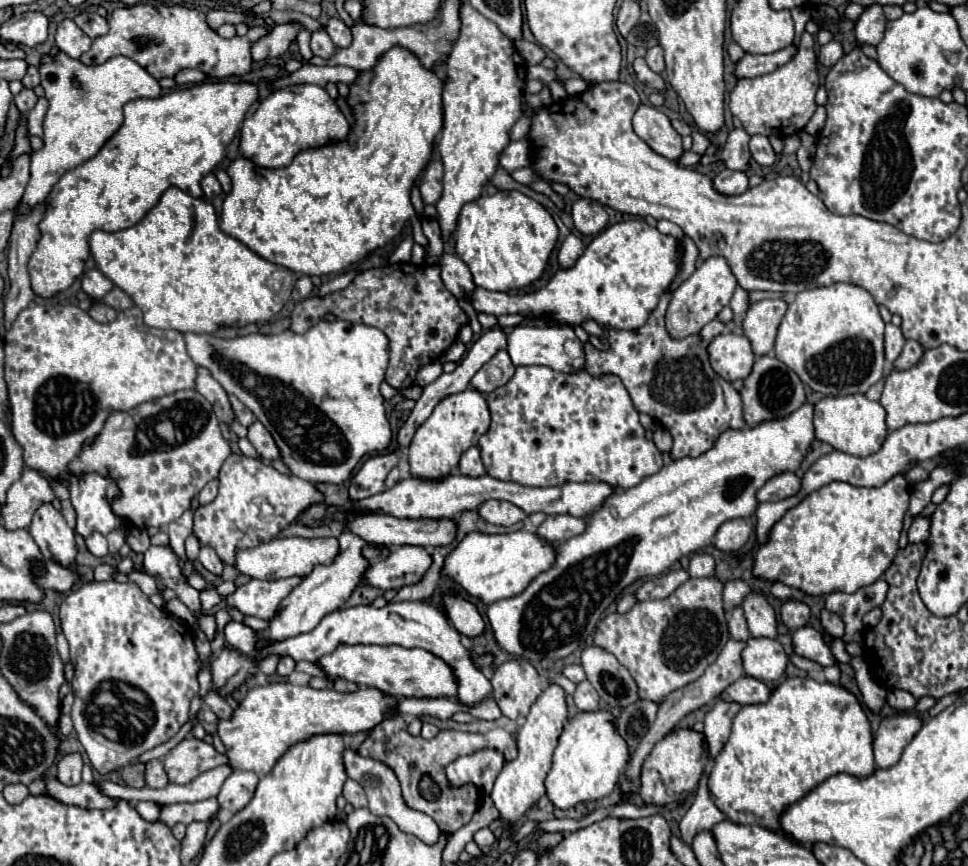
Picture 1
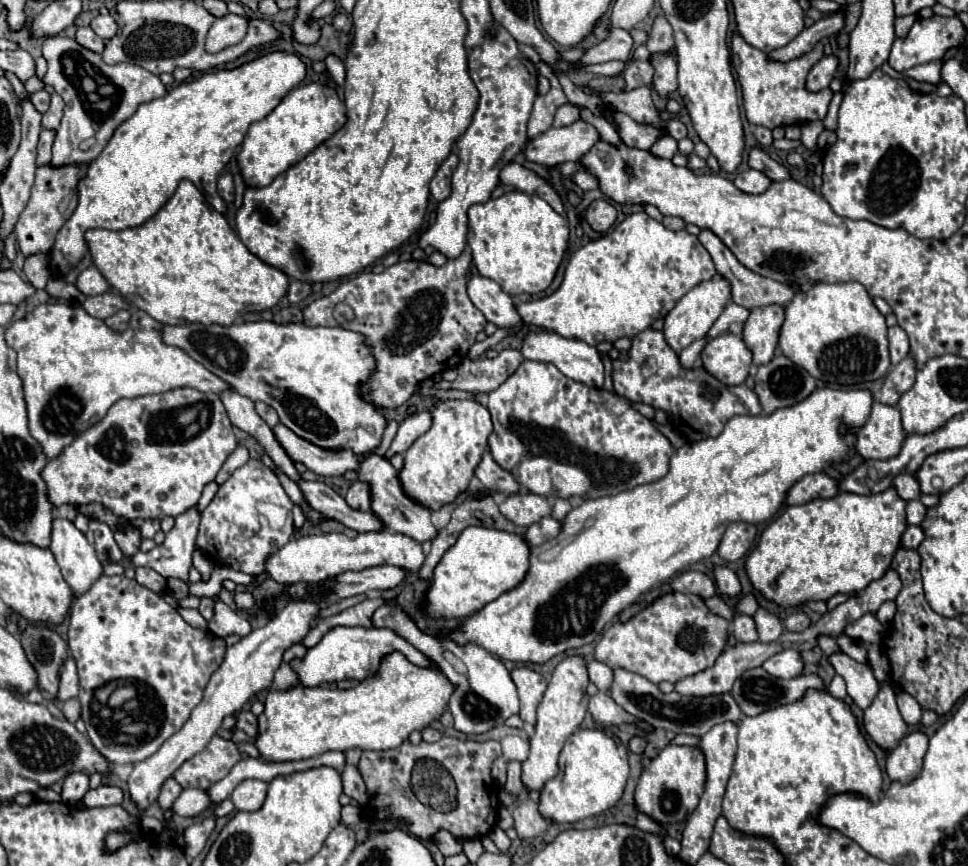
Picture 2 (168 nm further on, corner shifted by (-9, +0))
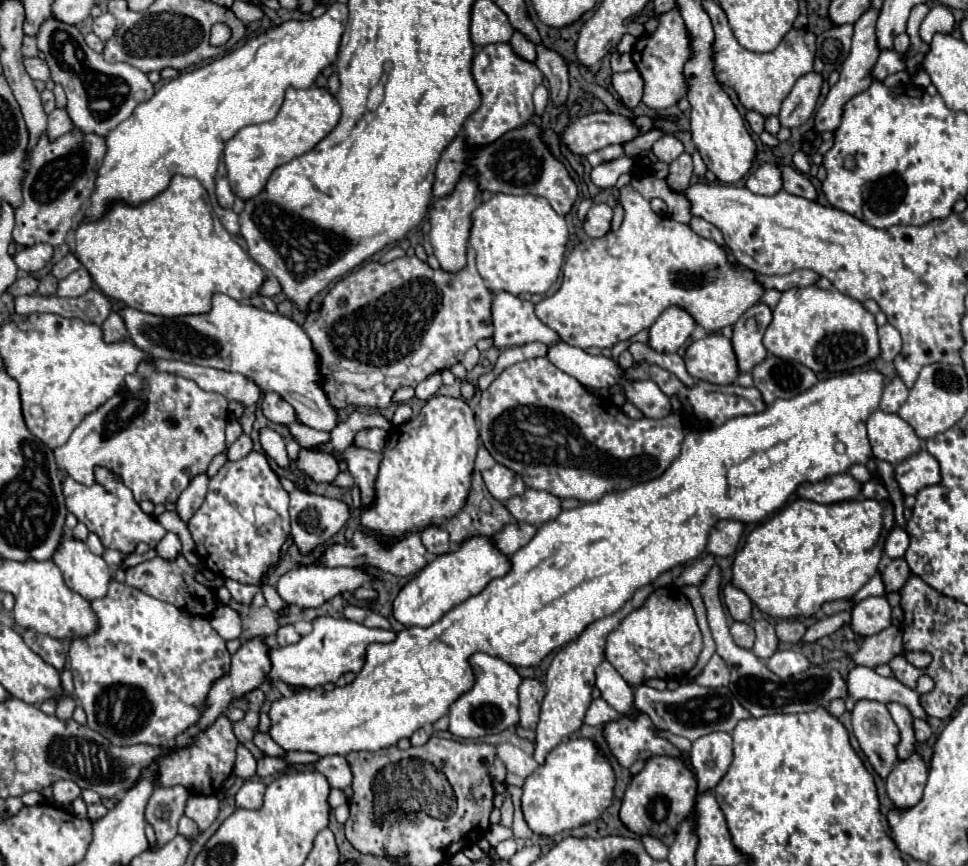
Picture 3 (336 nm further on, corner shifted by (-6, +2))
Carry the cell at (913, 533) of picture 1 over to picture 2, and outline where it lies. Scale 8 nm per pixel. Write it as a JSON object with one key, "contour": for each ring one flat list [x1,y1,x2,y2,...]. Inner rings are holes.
{"contour":[[909,526,909,528,903,532,901,544,903,544,905,548,917,548,923,540,925,540,923,528,921,528,921,526]]}

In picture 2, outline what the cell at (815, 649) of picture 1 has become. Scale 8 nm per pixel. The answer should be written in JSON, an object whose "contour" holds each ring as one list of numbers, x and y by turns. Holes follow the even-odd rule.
{"contour":[[841,652,831,654,829,662,835,668,835,672,845,678,847,694,855,700,855,704,859,704,859,708,865,710,879,692,879,682,875,680,871,668,867,664,851,660,847,654]]}

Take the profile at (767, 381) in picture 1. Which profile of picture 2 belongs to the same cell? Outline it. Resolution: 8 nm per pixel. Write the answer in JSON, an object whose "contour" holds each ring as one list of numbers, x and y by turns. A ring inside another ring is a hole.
{"contour":[[781,352,755,374,755,394,763,406,763,414,803,402,815,390,815,378,785,358]]}

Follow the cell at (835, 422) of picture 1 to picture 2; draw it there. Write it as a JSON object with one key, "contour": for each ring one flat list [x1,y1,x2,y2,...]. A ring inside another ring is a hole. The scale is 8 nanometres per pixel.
{"contour":[[873,402,871,416,863,426,851,428,847,424,841,424,839,432,843,436,853,434,857,454,875,460,887,460,891,456,897,456,905,440,899,410,881,402]]}

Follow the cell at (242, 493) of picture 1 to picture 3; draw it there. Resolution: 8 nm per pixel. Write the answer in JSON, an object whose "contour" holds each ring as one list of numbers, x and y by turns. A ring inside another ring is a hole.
{"contour":[[250,452,248,456,236,460,236,462,226,462,216,476,210,480,208,496,204,504,194,512,194,516,188,520,188,530,196,542,196,554,198,558,206,564,210,572,220,574,222,578,232,578,240,584,254,584,258,586,262,578,268,574,272,566,280,562,280,550,282,544,290,536,290,514,289,514,289,494,282,488,280,478,276,472,270,468,266,456,262,452],[256,506,268,506,270,510,276,512,276,518,264,524,258,524,256,520]]}

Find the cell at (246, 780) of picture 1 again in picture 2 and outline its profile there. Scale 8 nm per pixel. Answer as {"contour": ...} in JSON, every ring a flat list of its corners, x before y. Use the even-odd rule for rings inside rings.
{"contour":[[243,780,231,794,235,810,259,810,267,794,267,782,263,780]]}

